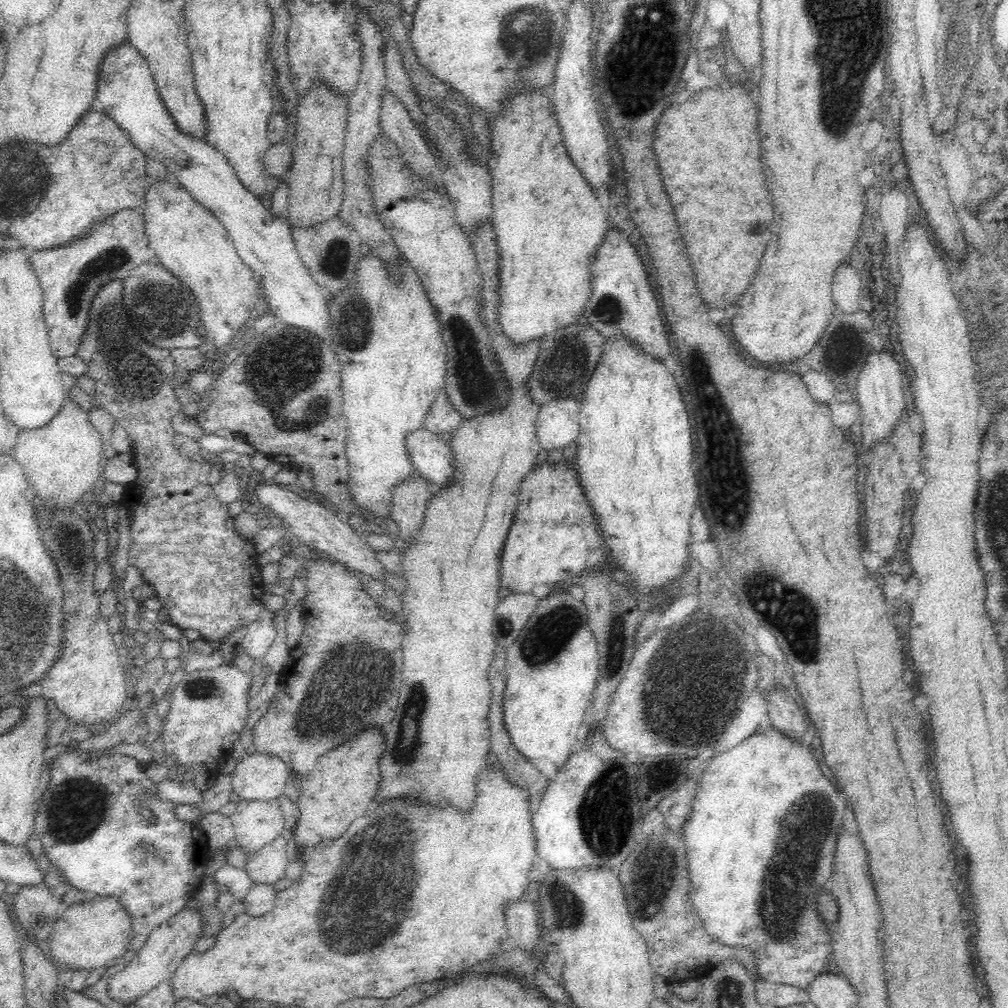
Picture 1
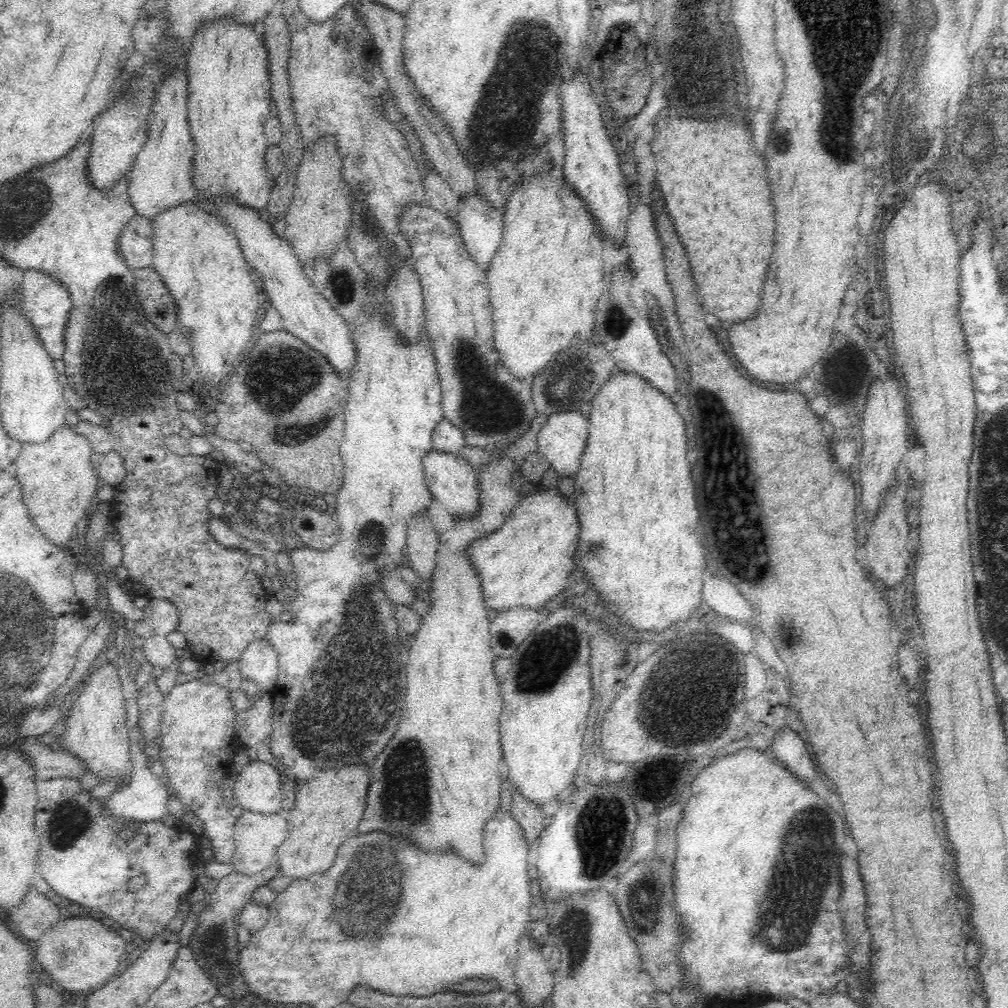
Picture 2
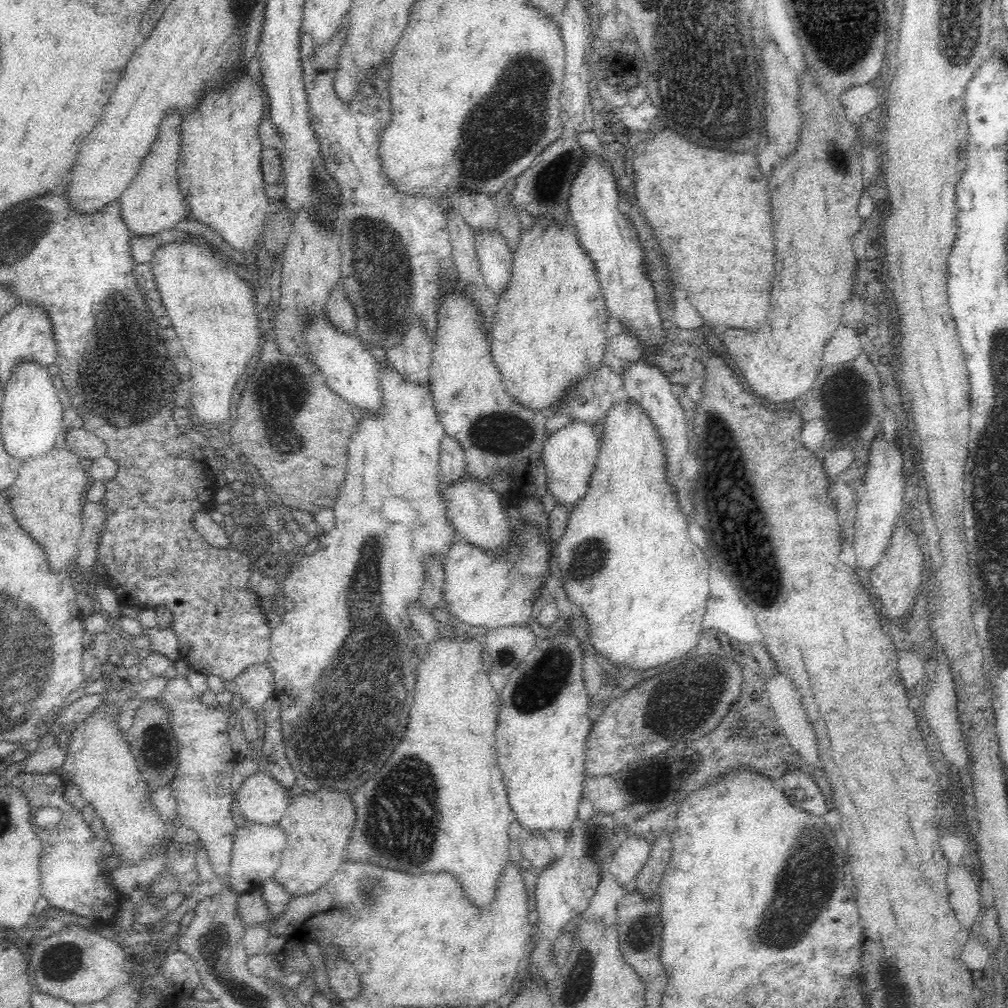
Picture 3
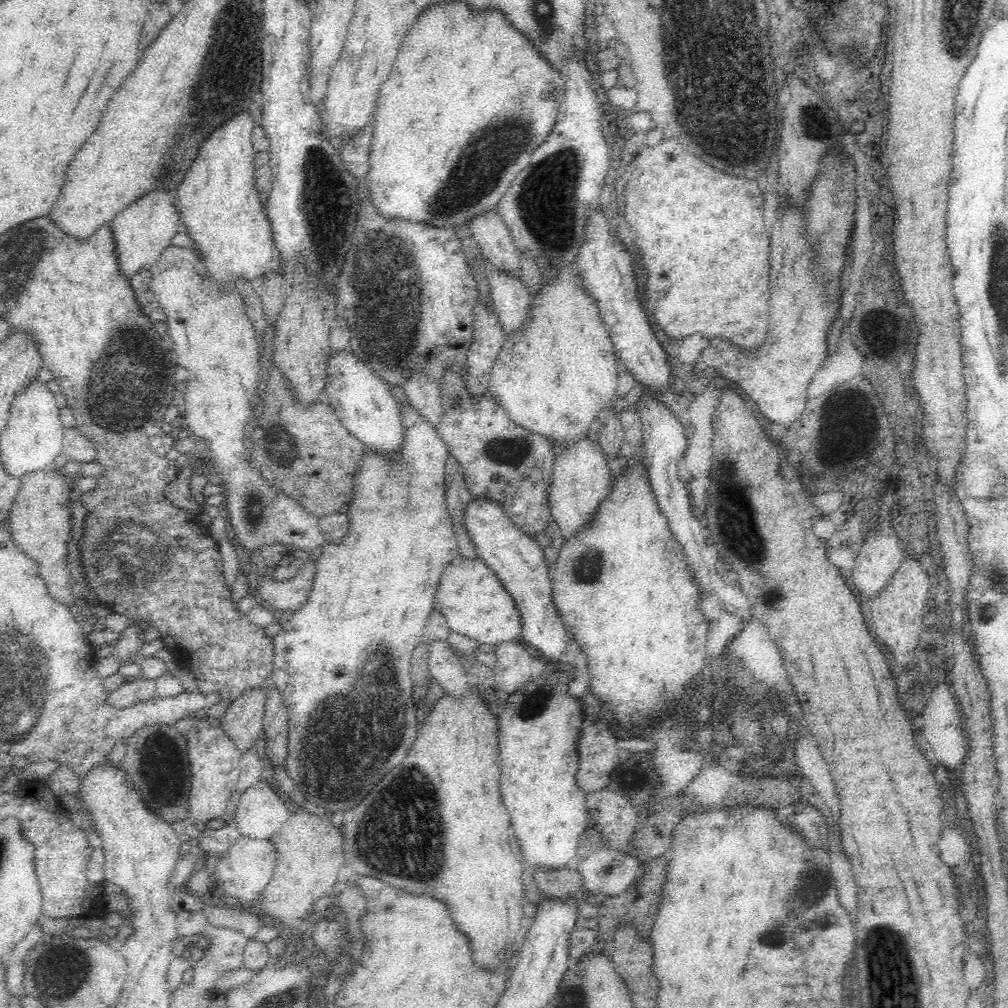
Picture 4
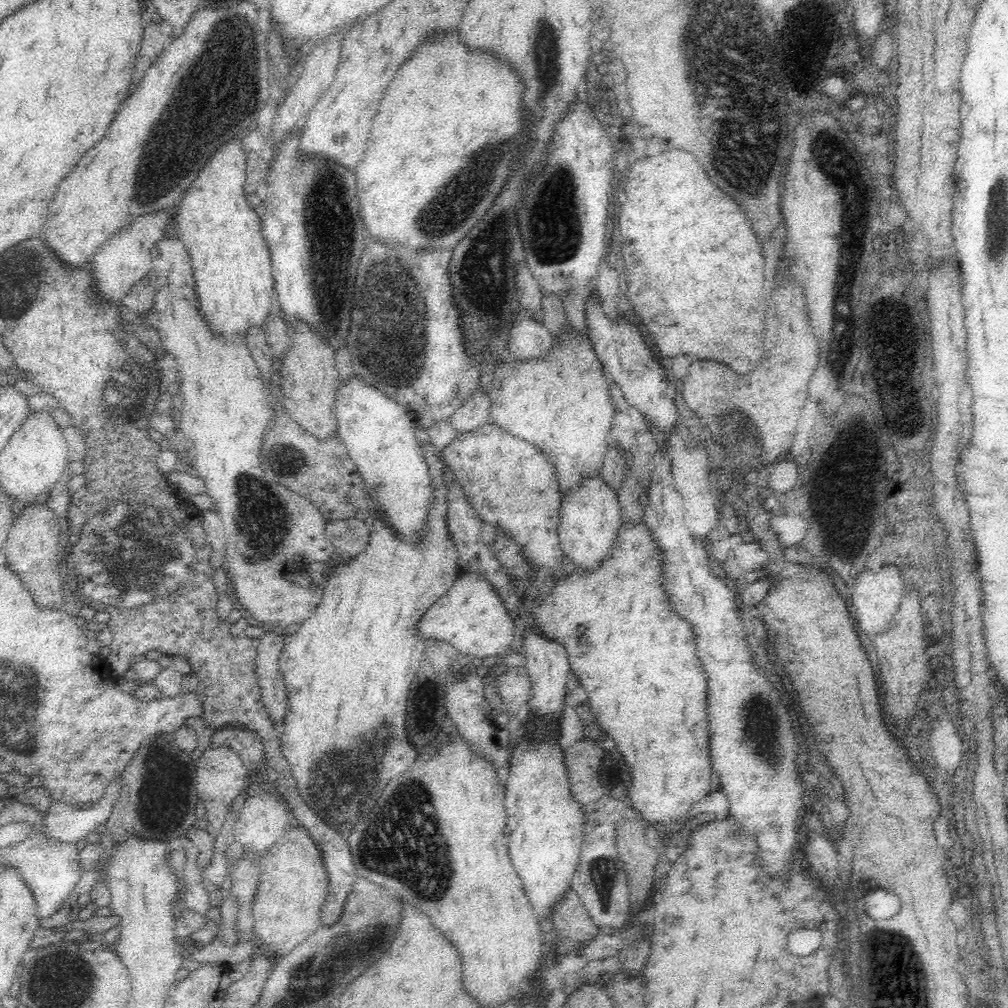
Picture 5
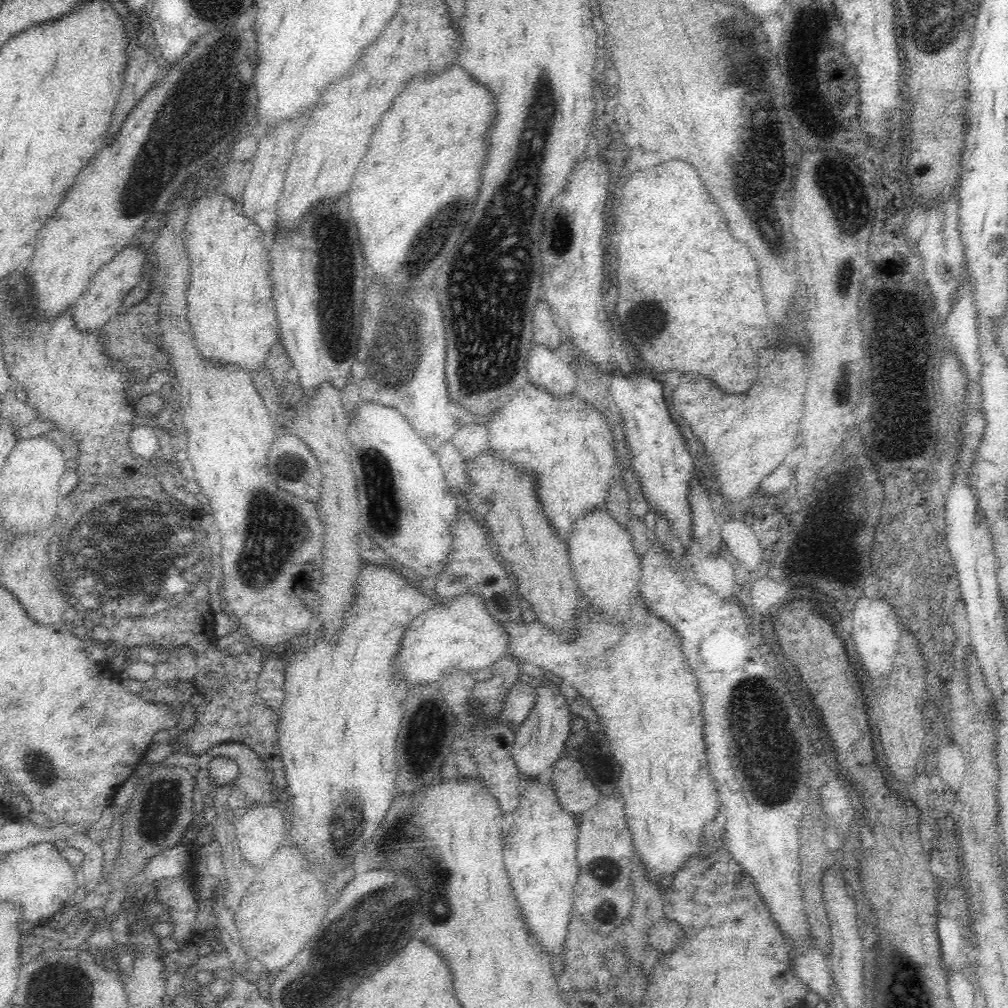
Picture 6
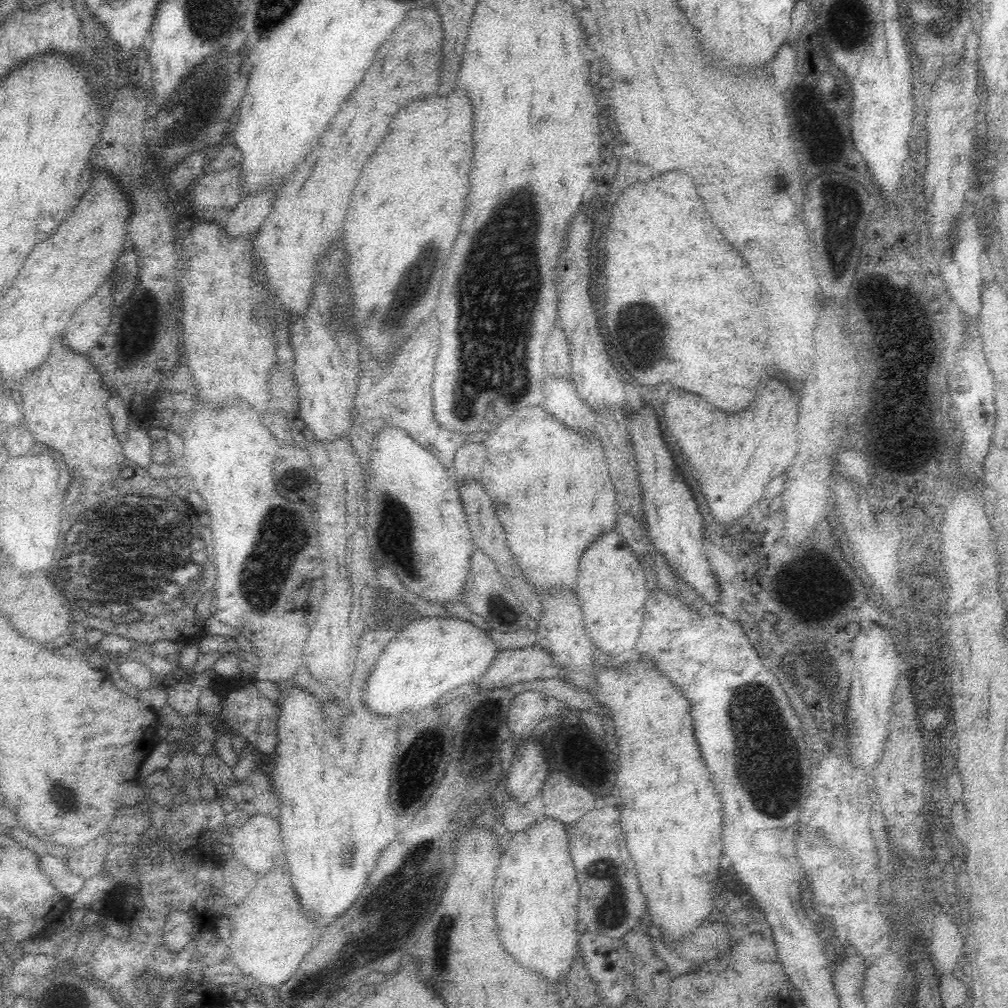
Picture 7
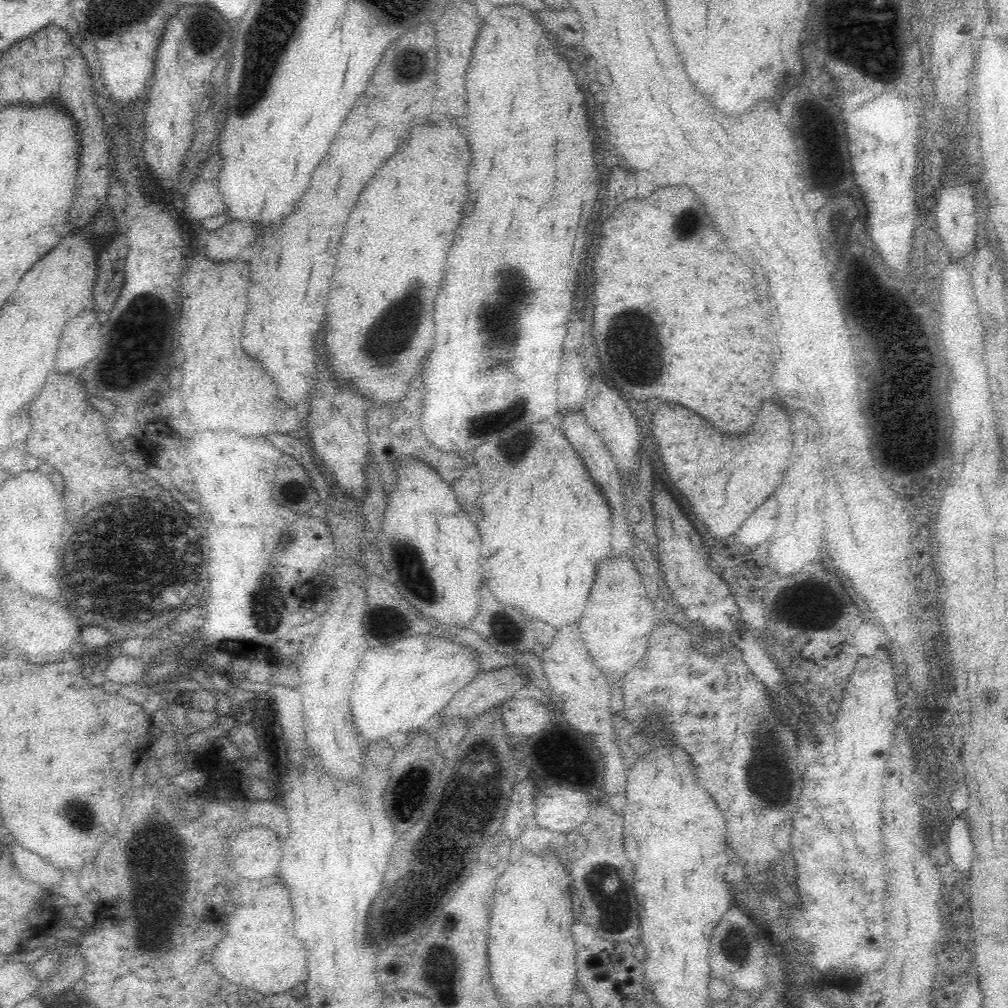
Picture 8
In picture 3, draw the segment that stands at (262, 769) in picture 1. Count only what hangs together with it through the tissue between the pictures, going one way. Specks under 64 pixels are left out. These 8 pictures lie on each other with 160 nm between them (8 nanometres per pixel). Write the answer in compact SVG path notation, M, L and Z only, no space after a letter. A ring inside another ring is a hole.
M262 769L242 782L236 800L241 817L259 826L279 825L289 805L285 788Z

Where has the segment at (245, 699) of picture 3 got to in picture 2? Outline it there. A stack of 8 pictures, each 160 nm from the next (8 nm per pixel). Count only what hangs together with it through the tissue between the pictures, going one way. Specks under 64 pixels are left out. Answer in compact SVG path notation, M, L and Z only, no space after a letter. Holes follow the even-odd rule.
M252 641L239 658L238 671L242 679L247 679L258 686L258 694L270 692L275 687L278 674L279 658L276 649L266 641Z

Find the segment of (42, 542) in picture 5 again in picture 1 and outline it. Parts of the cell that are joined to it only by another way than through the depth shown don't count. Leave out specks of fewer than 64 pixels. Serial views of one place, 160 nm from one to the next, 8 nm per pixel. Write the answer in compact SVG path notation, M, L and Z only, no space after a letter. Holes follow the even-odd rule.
M70 398L64 404L58 416L50 421L45 427L37 428L31 431L19 431L17 443L9 452L14 460L20 464L24 470L27 482L34 486L36 496L44 502L50 513L56 509L72 509L76 502L80 500L88 501L91 498L91 492L94 484L102 475L102 463L105 459L105 448L100 439L100 433L88 423L89 412L80 410Z

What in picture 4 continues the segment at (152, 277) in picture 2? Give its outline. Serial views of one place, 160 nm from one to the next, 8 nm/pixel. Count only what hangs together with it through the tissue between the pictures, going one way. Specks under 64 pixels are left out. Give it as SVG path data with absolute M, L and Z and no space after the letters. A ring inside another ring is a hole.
M149 269L138 271L129 280L140 311L153 322L166 322L162 307L160 307L149 285L151 283L151 272Z

